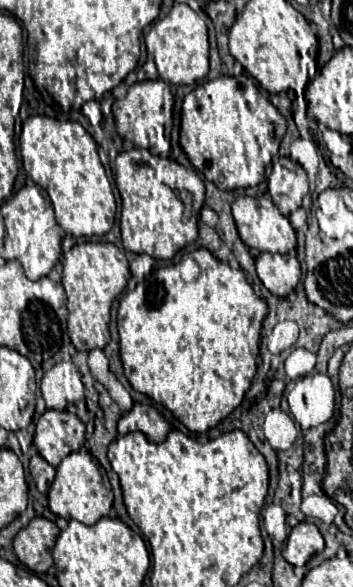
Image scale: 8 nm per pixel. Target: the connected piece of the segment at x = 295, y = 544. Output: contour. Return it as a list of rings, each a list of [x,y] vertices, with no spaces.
[[[300,522],[292,528],[286,546],[282,550],[282,556],[292,566],[304,566],[314,554],[324,550],[324,538],[316,524],[312,522]]]

